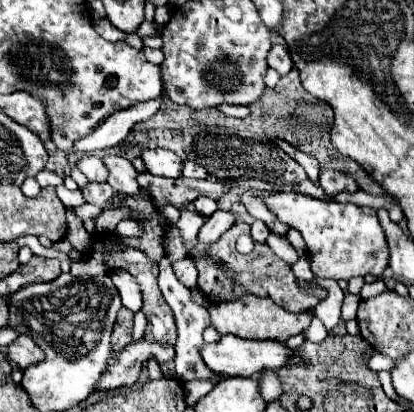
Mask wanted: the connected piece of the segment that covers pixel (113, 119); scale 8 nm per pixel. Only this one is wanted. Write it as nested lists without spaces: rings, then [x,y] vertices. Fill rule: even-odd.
[[[162,91],[162,95],[156,99],[138,103],[134,107],[128,107],[126,111],[116,111],[92,135],[88,135],[86,139],[80,139],[74,145],[74,149],[84,151],[84,153],[96,153],[96,151],[104,151],[118,145],[120,141],[126,139],[126,135],[136,123],[150,119],[160,109],[164,99],[166,99],[166,91]]]

